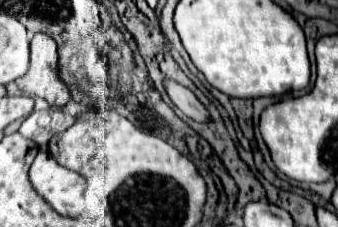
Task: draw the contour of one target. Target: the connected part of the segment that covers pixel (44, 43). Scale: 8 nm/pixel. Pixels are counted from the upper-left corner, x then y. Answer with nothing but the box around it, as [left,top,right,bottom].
[17,34,71,108]

